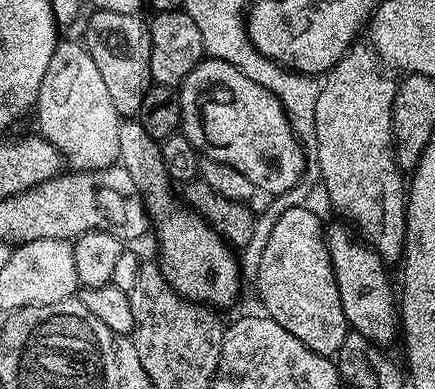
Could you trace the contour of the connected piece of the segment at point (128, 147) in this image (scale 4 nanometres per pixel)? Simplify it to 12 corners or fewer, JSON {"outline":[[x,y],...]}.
{"outline":[[119,125],[119,164],[145,199],[159,267],[185,300],[229,308],[234,249],[173,197],[158,141]]}

